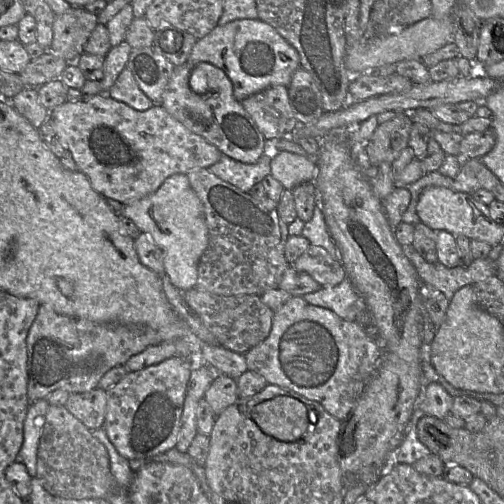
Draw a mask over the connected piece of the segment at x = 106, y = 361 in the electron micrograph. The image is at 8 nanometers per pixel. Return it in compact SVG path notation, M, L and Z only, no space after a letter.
M40 305L26 339L29 404L47 399L47 396L56 389L66 390L71 394L88 392L96 388L100 379L110 369L124 365L131 356L147 347L163 342L162 334L160 330L144 325L97 323L84 318L69 317L56 313L46 305Z

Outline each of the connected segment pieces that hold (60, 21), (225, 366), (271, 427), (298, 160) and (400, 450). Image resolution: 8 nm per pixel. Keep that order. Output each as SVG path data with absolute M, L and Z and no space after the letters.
M72 7L65 13L56 15L53 40L47 52L68 63L76 63L78 57L84 53L84 46L97 24L97 16L83 7Z
M202 343L201 355L205 364L216 373L227 375L235 381L247 371L247 364L243 354L229 350L221 345Z
M280 395L256 405L251 416L266 435L282 442L295 442L309 428L307 412L302 402Z
M282 151L271 160L271 175L284 189L293 190L305 182L314 182L316 163L310 156Z
M416 407L401 444L394 450L392 456L388 460L388 467L397 464L413 465L421 458L432 454L418 439L416 425L422 415L425 414L421 413L418 407Z

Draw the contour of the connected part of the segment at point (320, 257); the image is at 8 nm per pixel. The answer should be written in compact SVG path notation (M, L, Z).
M310 244L291 266L307 273L321 286L335 286L347 278L342 263L334 260L321 246Z

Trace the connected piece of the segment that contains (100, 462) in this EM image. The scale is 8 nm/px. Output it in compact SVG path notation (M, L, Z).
M49 405L48 407L38 447L36 477L49 493L64 499L106 499L114 492L126 491L117 485L111 474L109 455L105 446L65 406Z

